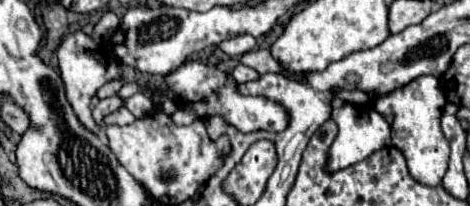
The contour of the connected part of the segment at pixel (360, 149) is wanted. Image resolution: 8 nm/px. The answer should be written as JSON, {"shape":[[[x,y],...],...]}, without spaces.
{"shape":[[[367,92],[369,100],[365,104],[351,104],[347,102],[341,108],[333,108],[331,118],[337,122],[339,126],[339,134],[335,138],[335,142],[331,144],[329,152],[327,152],[327,164],[325,164],[325,172],[339,172],[345,170],[361,160],[365,160],[367,156],[371,156],[373,152],[391,146],[391,126],[387,124],[387,120],[375,110],[375,102],[385,96],[381,92]]]}

